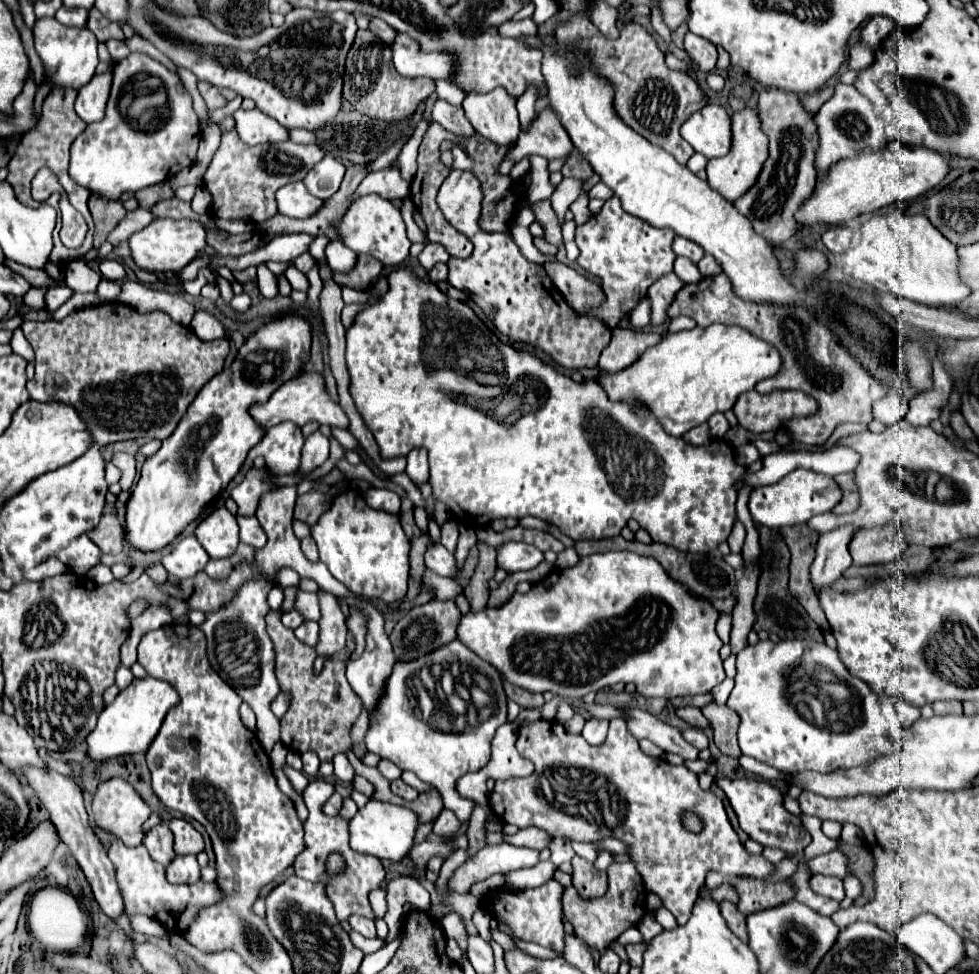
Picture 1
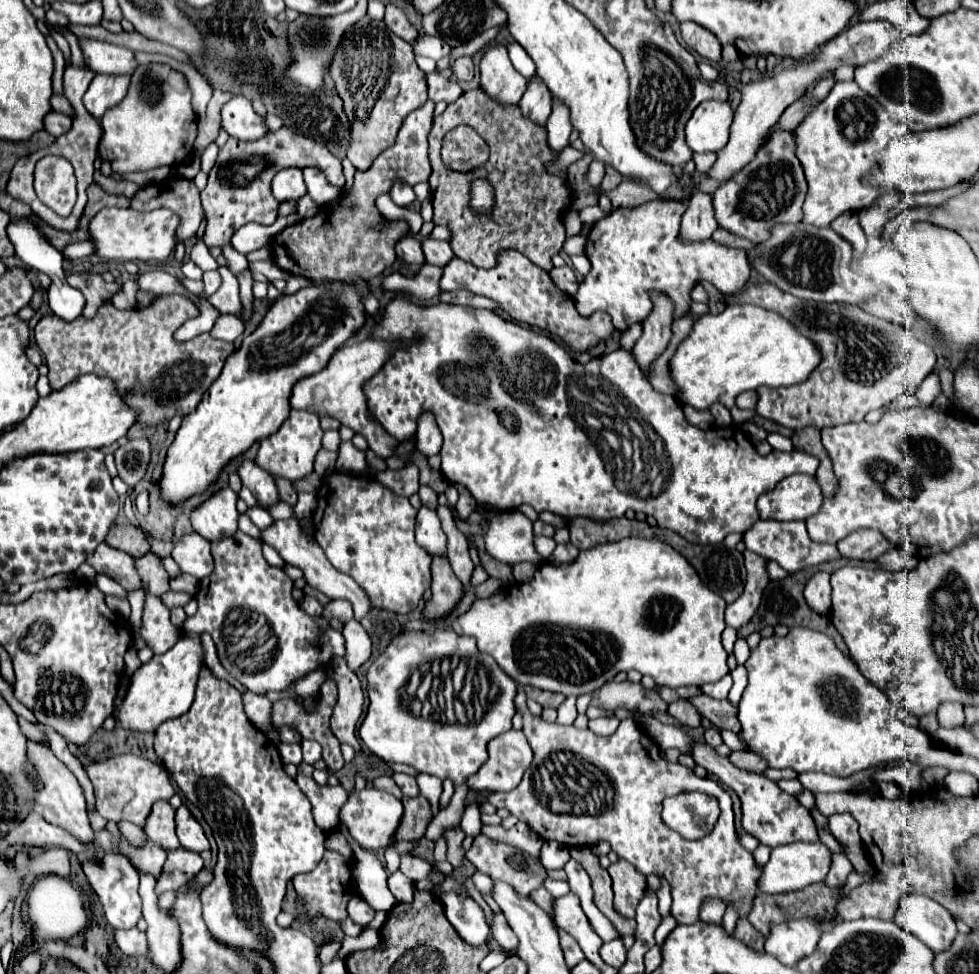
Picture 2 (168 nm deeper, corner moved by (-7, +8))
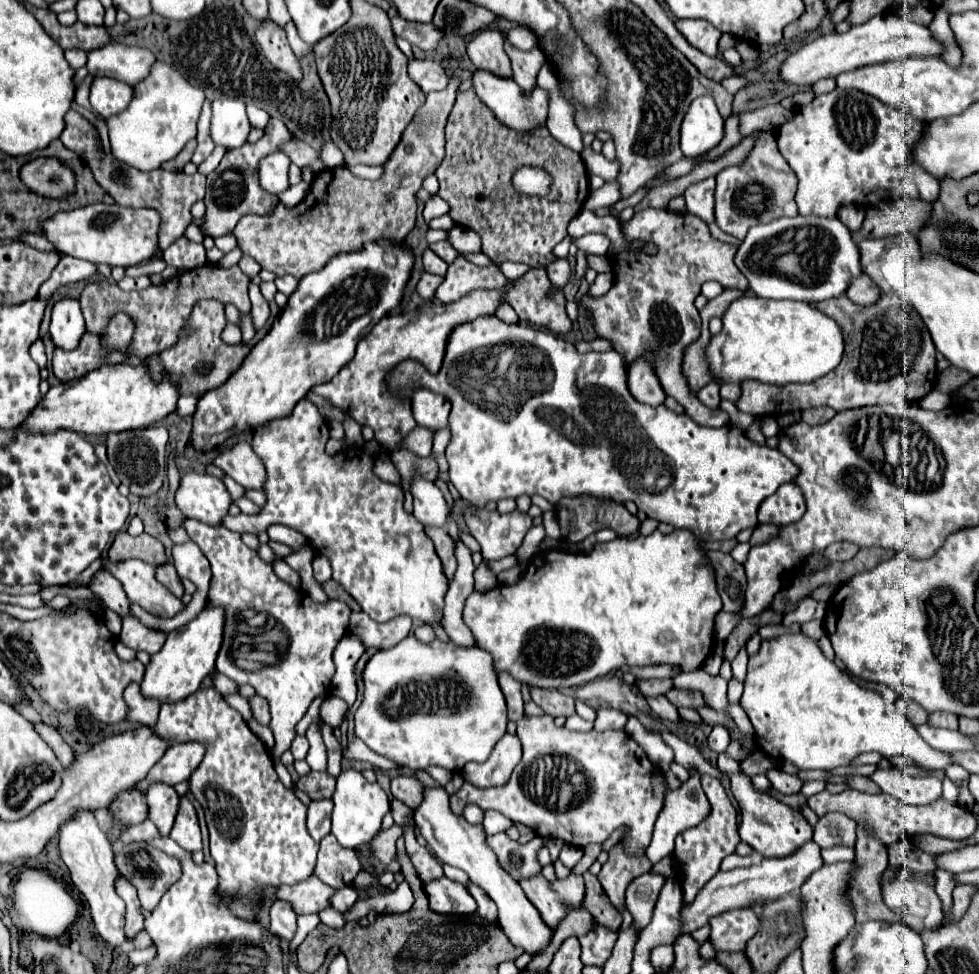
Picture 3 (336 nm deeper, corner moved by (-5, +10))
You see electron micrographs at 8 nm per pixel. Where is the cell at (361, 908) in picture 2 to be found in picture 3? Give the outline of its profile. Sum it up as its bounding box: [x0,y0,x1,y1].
[329,886,359,912]

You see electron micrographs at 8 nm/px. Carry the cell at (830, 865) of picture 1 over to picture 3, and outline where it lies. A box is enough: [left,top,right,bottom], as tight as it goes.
[679,840,823,934]

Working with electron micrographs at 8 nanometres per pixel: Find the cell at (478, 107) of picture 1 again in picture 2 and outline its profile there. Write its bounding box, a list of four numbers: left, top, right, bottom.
[479,46,527,106]

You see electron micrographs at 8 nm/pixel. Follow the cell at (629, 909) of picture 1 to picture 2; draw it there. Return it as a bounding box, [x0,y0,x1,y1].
[607,860,647,918]

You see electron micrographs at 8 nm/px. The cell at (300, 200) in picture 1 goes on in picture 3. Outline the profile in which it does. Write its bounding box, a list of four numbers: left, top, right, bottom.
[257,152,289,194]

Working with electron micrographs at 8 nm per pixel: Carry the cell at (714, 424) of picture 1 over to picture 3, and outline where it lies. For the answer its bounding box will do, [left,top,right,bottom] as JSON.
[697,382,719,408]

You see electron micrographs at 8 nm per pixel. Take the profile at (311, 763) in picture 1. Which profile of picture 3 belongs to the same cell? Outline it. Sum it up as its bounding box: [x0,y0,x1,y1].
[291,736,309,760]

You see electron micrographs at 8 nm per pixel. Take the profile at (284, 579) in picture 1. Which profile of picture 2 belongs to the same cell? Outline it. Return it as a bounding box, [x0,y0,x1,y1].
[263,544,287,568]

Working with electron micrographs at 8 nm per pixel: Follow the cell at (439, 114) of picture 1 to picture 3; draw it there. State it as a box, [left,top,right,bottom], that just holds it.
[409,58,447,92]

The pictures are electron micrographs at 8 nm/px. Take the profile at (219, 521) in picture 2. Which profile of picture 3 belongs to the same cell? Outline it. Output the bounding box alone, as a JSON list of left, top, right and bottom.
[175,472,233,526]

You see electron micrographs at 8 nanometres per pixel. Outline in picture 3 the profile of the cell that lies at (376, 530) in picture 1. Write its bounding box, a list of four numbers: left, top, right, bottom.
[223,398,449,626]

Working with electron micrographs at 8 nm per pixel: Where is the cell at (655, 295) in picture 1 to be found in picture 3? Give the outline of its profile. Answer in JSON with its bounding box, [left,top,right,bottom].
[627,360,665,406]

